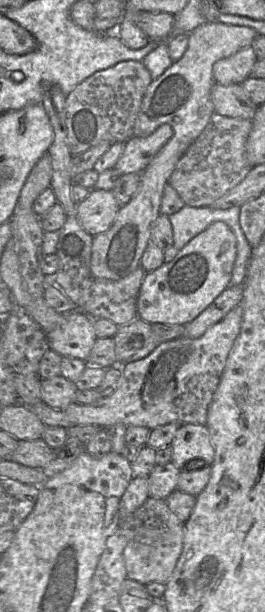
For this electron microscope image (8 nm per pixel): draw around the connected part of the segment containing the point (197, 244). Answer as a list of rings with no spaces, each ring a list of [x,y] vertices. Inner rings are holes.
[[[217,221],[191,239],[174,259],[146,273],[137,299],[138,318],[152,324],[186,325],[230,285],[237,241],[229,226]]]

